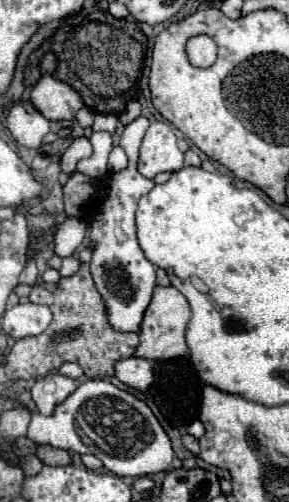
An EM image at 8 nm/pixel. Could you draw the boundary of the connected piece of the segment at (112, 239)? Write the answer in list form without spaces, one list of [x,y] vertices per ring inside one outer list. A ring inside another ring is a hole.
[[[139,116],[129,126],[125,126],[125,152],[129,156],[129,166],[121,172],[111,174],[107,184],[95,192],[99,200],[99,210],[91,222],[91,242],[95,242],[95,252],[91,258],[91,274],[99,294],[107,304],[109,324],[119,332],[139,332],[147,304],[155,288],[155,266],[145,258],[137,236],[135,236],[135,210],[141,196],[145,196],[155,182],[147,180],[137,170],[137,156],[141,138],[149,128],[149,120]]]

